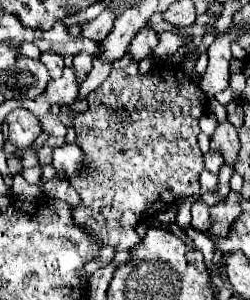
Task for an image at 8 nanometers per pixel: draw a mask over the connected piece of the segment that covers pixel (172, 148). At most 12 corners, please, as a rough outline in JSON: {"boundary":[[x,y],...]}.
{"boundary":[[127,55],[75,115],[73,209],[103,245],[199,193],[206,94]]}

